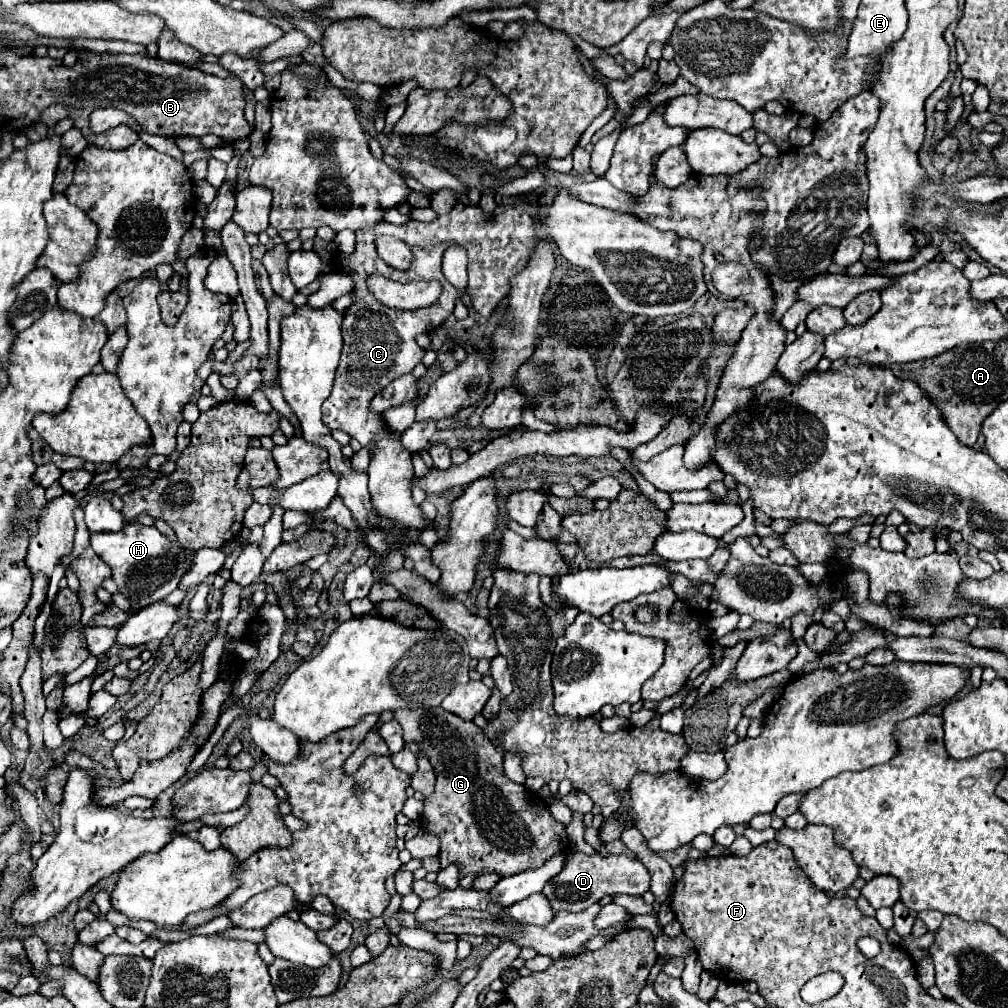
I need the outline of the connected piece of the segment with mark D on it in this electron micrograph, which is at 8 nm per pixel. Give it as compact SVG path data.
M575 850L567 856L567 864L563 864L563 872L559 872L555 880L549 880L545 884L543 894L547 896L553 912L559 912L559 910L583 912L605 894L643 896L649 890L649 884L651 884L651 874L643 866L643 862L639 862L637 858L617 856L617 854L611 854L609 858L601 858L599 854L585 856L583 852Z

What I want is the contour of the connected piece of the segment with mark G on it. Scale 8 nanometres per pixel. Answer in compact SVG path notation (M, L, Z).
M415 708L415 710L395 710L395 720L401 724L403 728L403 740L405 742L419 742L419 746L423 748L425 756L429 758L435 774L437 774L437 784L435 784L435 792L425 800L425 808L423 808L423 828L431 834L437 834L439 840L441 840L441 856L439 856L439 862L441 862L441 868L447 868L449 864L457 864L459 866L459 874L461 878L467 876L467 874L475 874L475 876L481 876L481 874L489 874L489 872L495 872L499 876L513 876L515 872L525 872L527 868L539 868L539 864L545 864L547 860L551 860L551 856L557 856L559 852L565 850L567 846L567 834L565 834L565 824L557 822L547 804L533 792L527 792L523 788L523 784L515 784L511 780L507 780L505 772L503 772L503 750L495 748L481 732L481 728L477 728L471 720L463 720L443 708Z

